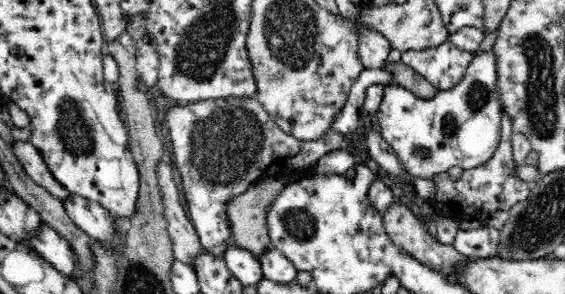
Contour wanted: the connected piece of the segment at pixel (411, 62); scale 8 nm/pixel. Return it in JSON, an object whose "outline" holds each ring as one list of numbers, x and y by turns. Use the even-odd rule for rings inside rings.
{"outline":[[450,39,426,50,404,50,401,61,421,74,438,90,453,87,473,59,473,53,454,46]]}

